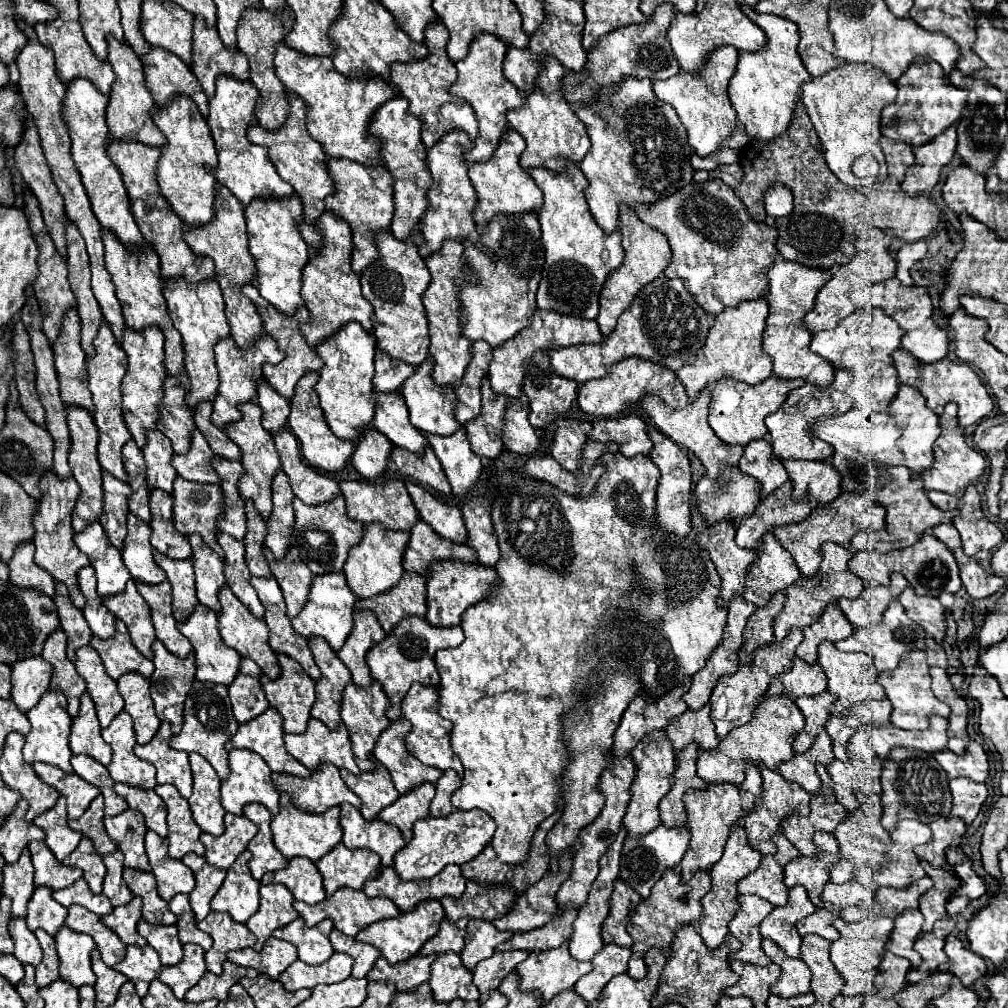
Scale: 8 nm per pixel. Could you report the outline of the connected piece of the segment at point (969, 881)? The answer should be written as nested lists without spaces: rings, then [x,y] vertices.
[[[971,874],[967,876],[963,882],[961,882],[961,888],[955,890],[955,896],[967,896],[971,900],[977,900],[985,894],[985,882],[977,876],[977,874]]]

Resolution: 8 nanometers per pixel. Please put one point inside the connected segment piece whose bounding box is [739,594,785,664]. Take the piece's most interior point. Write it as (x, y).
(759, 631)

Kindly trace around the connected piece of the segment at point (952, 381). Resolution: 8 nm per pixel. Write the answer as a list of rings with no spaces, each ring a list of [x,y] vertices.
[[[903,350],[893,352],[893,366],[899,374],[899,382],[921,390],[921,394],[927,402],[927,408],[935,410],[937,414],[943,412],[947,402],[955,402],[959,406],[959,426],[961,428],[977,424],[979,420],[989,416],[993,410],[993,400],[987,394],[987,388],[983,386],[981,378],[973,372],[971,366],[961,366],[961,364],[949,362],[949,360],[939,360],[935,364],[921,364],[909,352],[903,352]]]

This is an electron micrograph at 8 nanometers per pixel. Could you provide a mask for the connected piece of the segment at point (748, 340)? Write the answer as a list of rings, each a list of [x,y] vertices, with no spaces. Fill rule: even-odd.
[[[765,298],[741,302],[735,308],[723,310],[709,330],[705,346],[699,350],[693,364],[685,364],[679,370],[679,380],[683,382],[689,400],[695,400],[703,388],[713,388],[721,378],[733,378],[747,384],[759,384],[773,374],[771,358],[761,350],[761,334],[765,330],[765,318],[769,314],[769,306]]]

